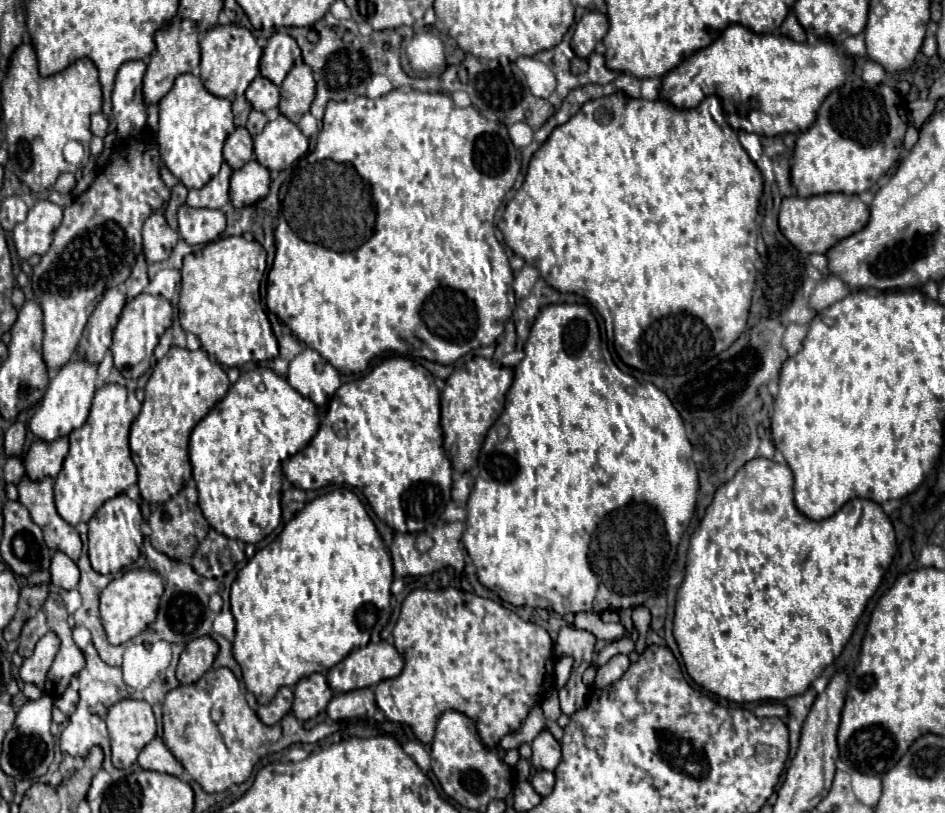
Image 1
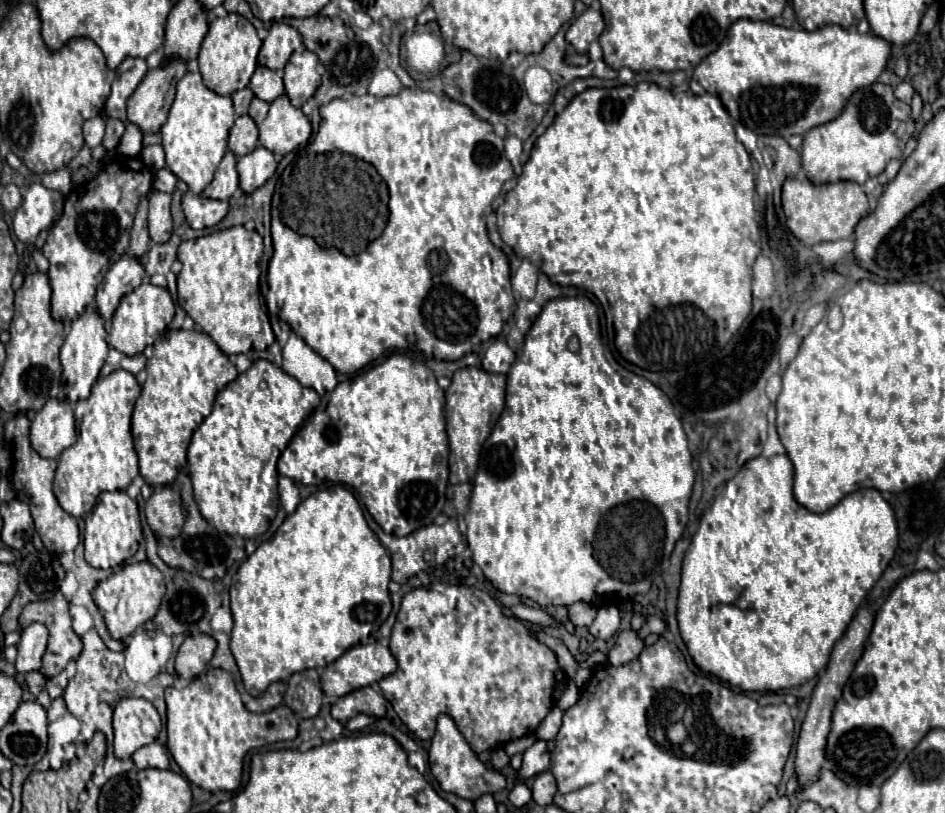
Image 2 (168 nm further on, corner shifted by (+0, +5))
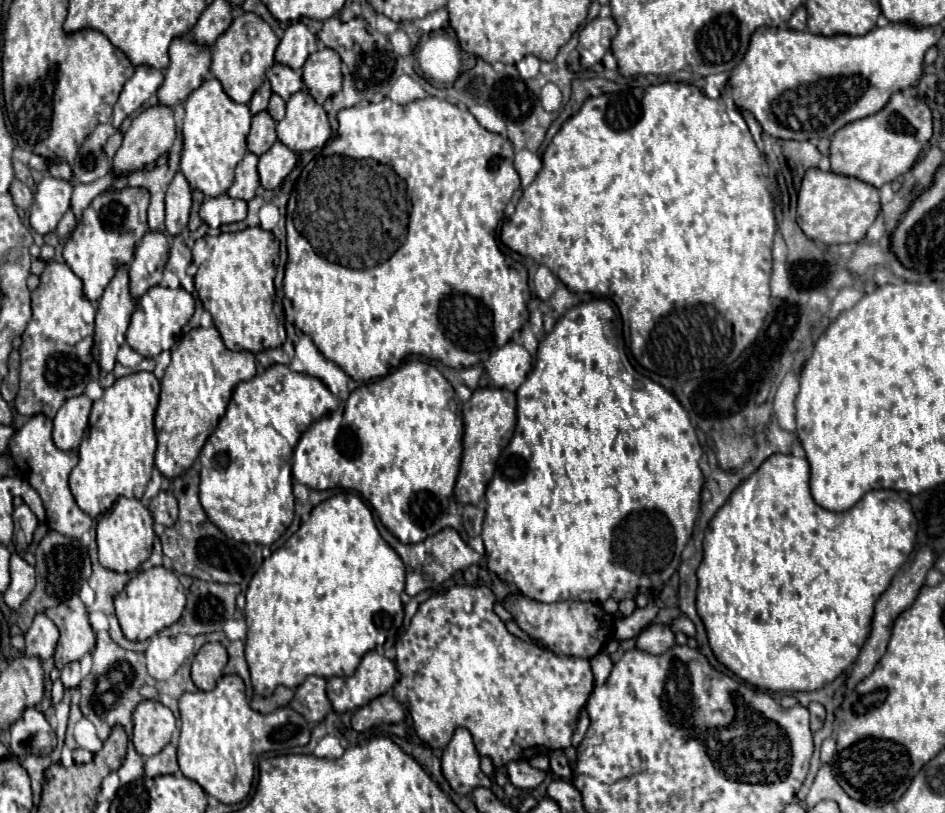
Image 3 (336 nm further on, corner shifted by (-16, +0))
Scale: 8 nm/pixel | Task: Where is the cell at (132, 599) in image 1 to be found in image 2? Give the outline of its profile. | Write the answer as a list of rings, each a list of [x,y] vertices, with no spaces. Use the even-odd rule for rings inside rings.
[[[142,561],[124,565],[118,573],[112,573],[108,579],[104,579],[94,593],[94,601],[108,625],[110,635],[114,639],[122,639],[128,637],[138,625],[146,623],[156,615],[164,591],[166,591],[164,575],[152,563]]]

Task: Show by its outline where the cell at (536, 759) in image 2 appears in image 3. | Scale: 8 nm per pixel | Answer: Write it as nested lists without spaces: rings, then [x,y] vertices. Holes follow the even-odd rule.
[[[518,760],[508,764],[508,776],[516,788],[534,790],[550,776],[550,770],[538,770],[538,768],[532,768],[526,760]]]

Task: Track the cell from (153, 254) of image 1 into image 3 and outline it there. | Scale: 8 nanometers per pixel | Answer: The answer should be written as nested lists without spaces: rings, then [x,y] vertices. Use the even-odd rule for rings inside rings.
[[[178,172],[165,195],[165,229],[170,236],[178,236],[188,226],[190,204],[192,204],[190,184]]]

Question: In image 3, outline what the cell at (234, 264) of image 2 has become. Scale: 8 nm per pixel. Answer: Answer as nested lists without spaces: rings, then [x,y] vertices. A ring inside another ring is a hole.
[[[258,226],[234,234],[204,236],[192,248],[192,258],[198,266],[194,276],[196,292],[230,350],[258,354],[281,346],[286,340],[284,324],[272,310],[277,294],[274,278],[278,253],[279,241],[272,232]]]

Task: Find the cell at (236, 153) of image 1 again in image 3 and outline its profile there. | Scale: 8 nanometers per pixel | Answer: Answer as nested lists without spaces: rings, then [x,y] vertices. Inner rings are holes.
[[[260,112],[252,116],[250,134],[248,134],[248,150],[256,156],[268,152],[268,148],[276,142],[276,122],[268,116],[268,112]]]

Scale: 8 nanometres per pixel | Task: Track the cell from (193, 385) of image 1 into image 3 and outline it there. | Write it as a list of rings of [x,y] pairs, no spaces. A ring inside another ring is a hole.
[[[214,326],[194,328],[180,338],[180,342],[172,348],[172,364],[166,368],[162,378],[160,404],[154,418],[158,440],[156,468],[162,476],[170,480],[178,478],[198,460],[204,442],[222,420],[234,388],[244,380],[252,380],[254,374],[254,354],[226,350]]]

